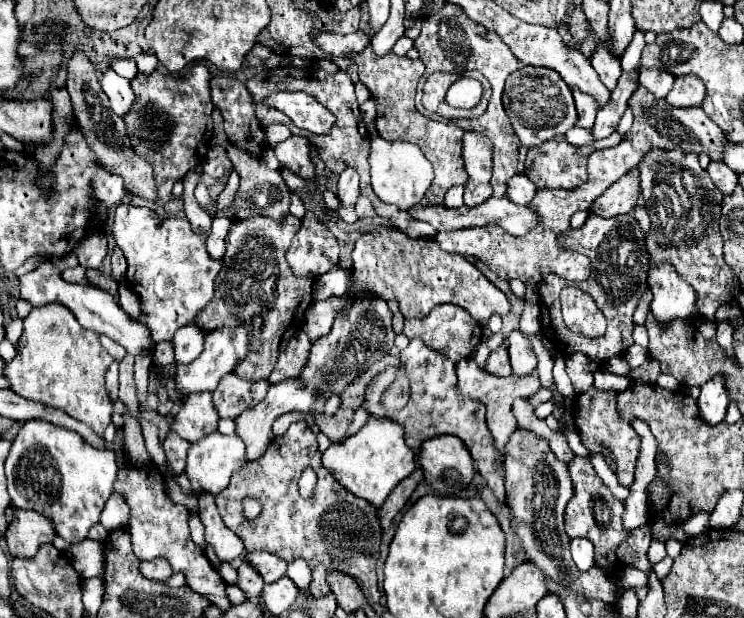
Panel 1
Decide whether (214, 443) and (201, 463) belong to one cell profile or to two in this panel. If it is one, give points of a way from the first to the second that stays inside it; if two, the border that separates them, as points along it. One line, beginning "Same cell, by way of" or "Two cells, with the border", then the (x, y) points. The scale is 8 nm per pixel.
Same cell, by way of (210, 462)

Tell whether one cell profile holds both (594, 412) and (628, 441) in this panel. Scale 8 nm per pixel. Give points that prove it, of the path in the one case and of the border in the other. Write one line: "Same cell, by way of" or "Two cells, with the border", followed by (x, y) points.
Same cell, by way of (605, 434), (623, 441)

